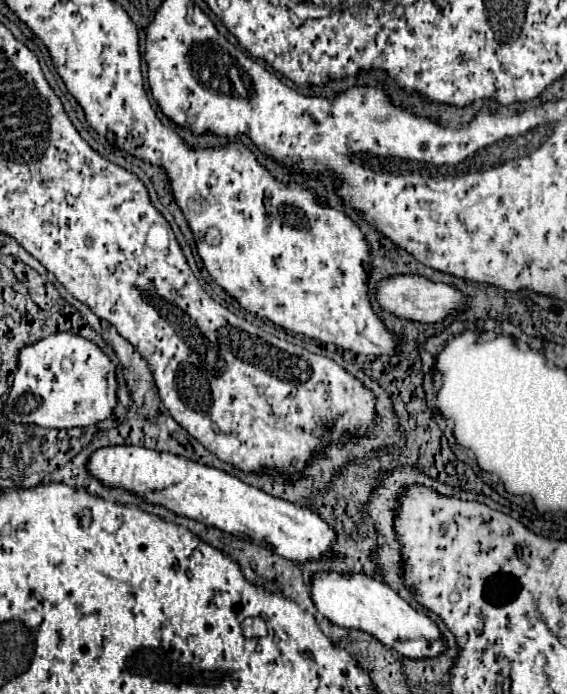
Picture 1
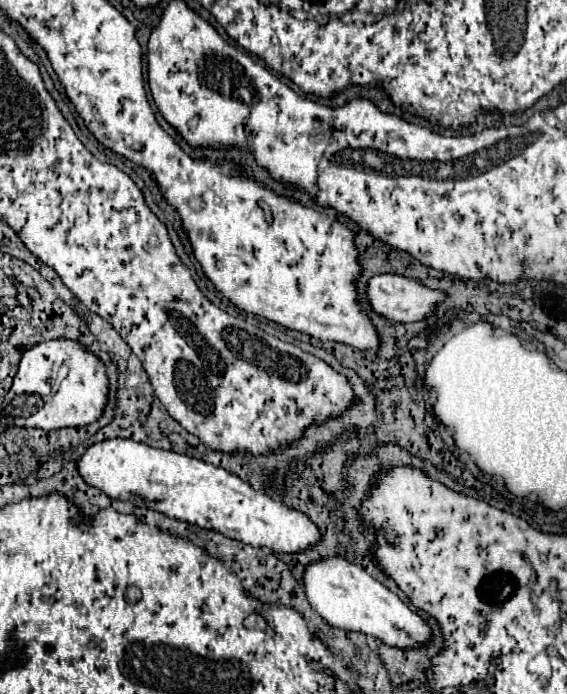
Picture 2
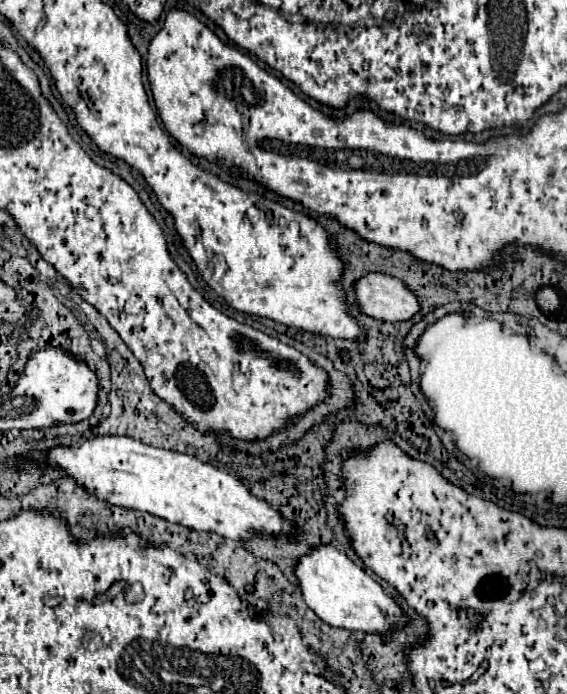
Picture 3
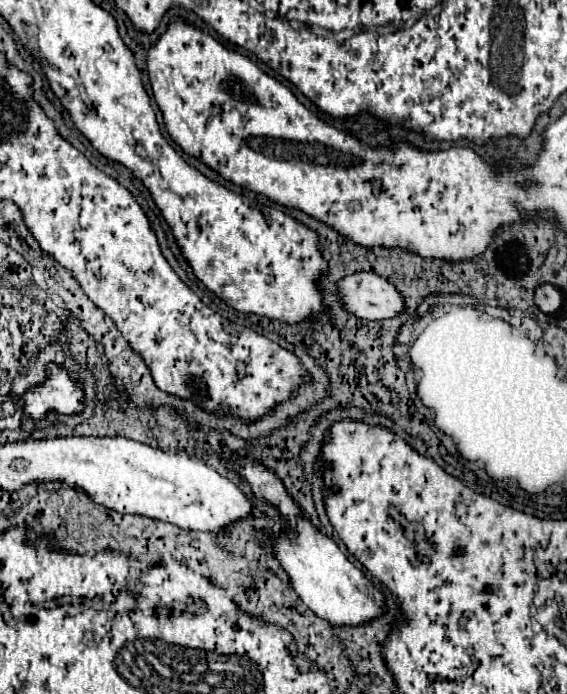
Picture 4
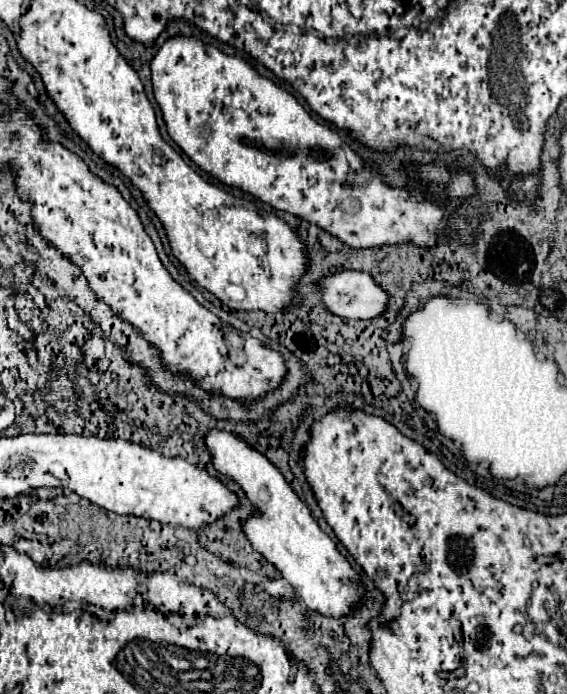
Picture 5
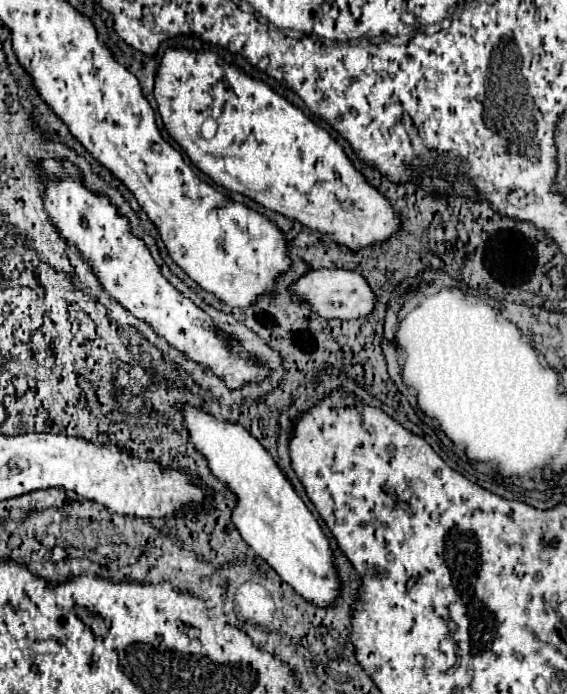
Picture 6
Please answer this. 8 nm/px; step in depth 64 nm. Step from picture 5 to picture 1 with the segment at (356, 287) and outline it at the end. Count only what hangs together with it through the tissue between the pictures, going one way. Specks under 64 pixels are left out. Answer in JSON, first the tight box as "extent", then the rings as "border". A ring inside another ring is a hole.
{"extent":[376,276,464,322],"border":[[[392,276],[392,278],[380,280],[376,284],[376,300],[386,312],[390,312],[398,318],[412,320],[412,322],[440,322],[450,312],[462,310],[464,294],[448,284],[430,282],[422,276]]]}

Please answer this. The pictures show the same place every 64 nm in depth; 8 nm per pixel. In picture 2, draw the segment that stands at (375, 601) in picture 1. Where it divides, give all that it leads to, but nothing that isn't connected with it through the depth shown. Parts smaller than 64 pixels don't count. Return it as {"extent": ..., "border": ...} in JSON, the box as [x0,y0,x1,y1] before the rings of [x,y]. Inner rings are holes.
{"extent":[304,556,430,646],"border":[[[328,556],[304,568],[304,590],[310,606],[334,628],[374,636],[388,646],[418,646],[430,636],[428,624],[394,592],[374,580],[362,566],[344,556]]]}

